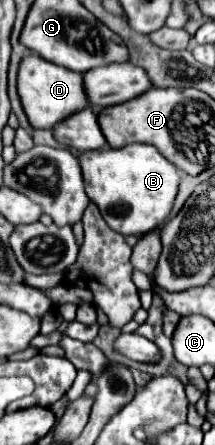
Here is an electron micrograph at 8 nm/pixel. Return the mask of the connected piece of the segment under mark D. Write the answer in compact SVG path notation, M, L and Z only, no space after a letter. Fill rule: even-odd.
M36 54L24 56L20 62L18 96L20 96L22 108L28 116L28 122L32 124L32 128L52 128L58 120L64 120L66 116L74 114L76 110L88 106L84 84L82 84L82 74L62 68L58 64L52 64Z

